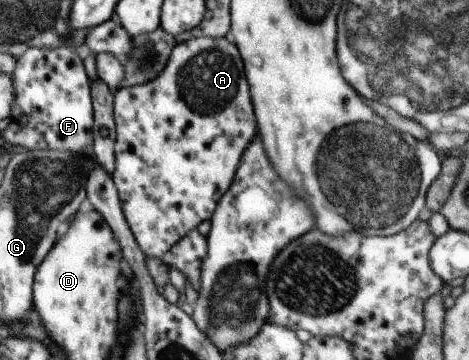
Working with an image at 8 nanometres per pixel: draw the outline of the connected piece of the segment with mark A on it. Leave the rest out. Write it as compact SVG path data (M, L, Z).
M192 37L189 40L185 40L185 42L177 43L171 52L167 66L165 66L165 69L155 80L149 80L147 84L118 88L116 90L114 94L113 118L116 130L114 149L115 172L113 172L111 178L113 178L115 188L117 188L123 216L125 216L125 221L137 245L146 257L162 259L169 251L169 248L172 248L179 240L188 236L189 232L196 230L202 222L213 217L213 212L217 209L221 196L229 190L229 186L231 186L235 179L241 156L244 156L244 152L249 148L249 144L257 138L258 126L255 120L253 102L251 102L251 96L249 96L249 84L247 84L243 62L241 62L241 56L239 56L235 44L231 44L225 37Z

